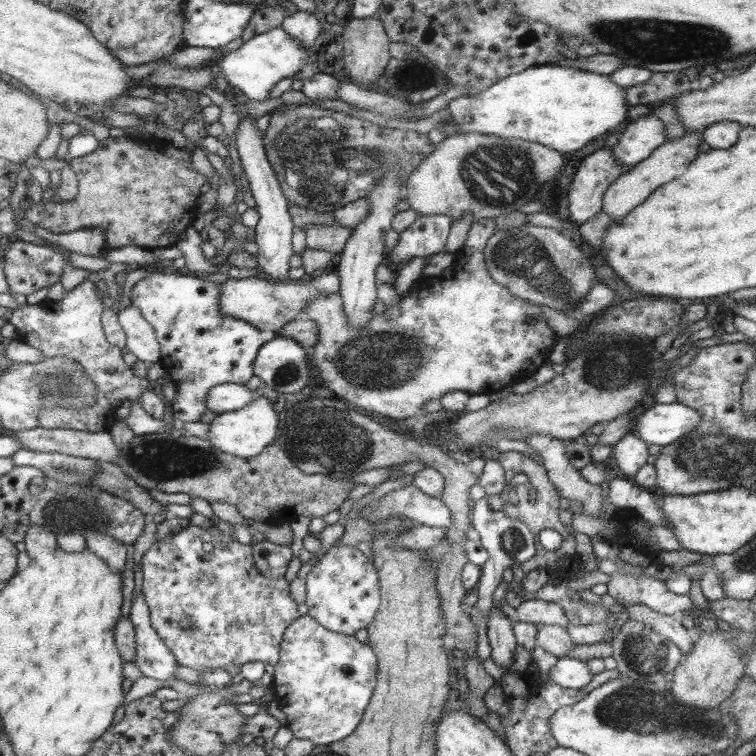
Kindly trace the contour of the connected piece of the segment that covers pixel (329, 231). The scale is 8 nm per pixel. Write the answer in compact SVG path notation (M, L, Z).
M331 225L303 226L305 229L305 242L307 249L321 249L332 254L341 253L347 237L351 234L351 228L347 226Z

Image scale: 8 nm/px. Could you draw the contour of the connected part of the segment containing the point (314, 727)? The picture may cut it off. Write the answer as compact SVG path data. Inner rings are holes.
M308 615L293 621L280 643L280 662L274 666L271 690L277 704L285 714L285 726L296 740L309 740L313 745L332 745L355 731L361 714L372 698L376 684L376 657L367 643L361 644L354 636L337 634L321 627Z

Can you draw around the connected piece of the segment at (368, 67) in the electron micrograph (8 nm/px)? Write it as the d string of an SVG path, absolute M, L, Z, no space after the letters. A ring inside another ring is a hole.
M375 16L369 18L353 19L348 17L348 23L341 33L341 46L343 46L343 66L351 83L360 87L375 82L377 74L383 72L389 60L390 40L387 38L382 22Z

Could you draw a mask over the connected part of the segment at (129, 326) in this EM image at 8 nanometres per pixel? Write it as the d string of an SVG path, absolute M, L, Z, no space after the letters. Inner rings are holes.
M129 305L118 313L118 323L125 334L124 348L135 355L136 360L154 363L160 358L160 346L155 332L135 306Z

